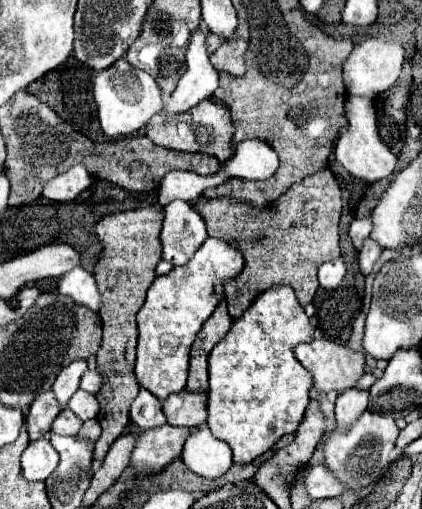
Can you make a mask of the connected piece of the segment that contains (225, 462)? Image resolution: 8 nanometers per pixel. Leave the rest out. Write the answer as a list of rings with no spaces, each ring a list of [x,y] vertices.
[[[207,425],[195,429],[187,437],[181,459],[187,465],[187,469],[207,479],[225,475],[233,463],[231,447],[225,441],[215,439]]]

